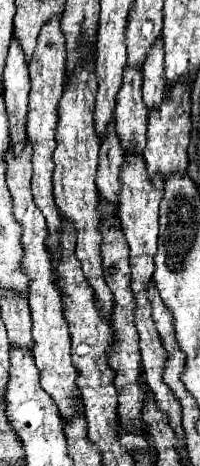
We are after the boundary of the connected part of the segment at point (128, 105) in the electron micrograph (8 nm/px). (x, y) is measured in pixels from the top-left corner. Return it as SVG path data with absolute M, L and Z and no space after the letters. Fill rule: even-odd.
M126 67L114 111L114 123L126 151L142 153L146 145L146 117L148 109L142 101L142 69Z

